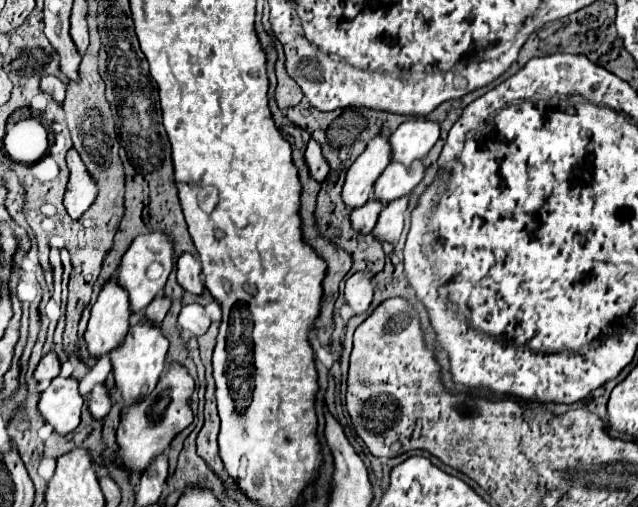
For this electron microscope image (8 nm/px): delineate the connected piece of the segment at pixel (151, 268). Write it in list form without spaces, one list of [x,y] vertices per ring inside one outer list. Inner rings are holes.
[[[149,232],[143,236],[137,236],[133,240],[133,244],[129,246],[129,250],[125,252],[121,266],[119,266],[119,274],[117,274],[117,282],[121,288],[127,290],[129,294],[129,306],[131,312],[141,312],[143,308],[149,306],[149,302],[153,302],[159,292],[163,290],[167,276],[173,270],[173,246],[171,240],[163,234],[163,232]]]

